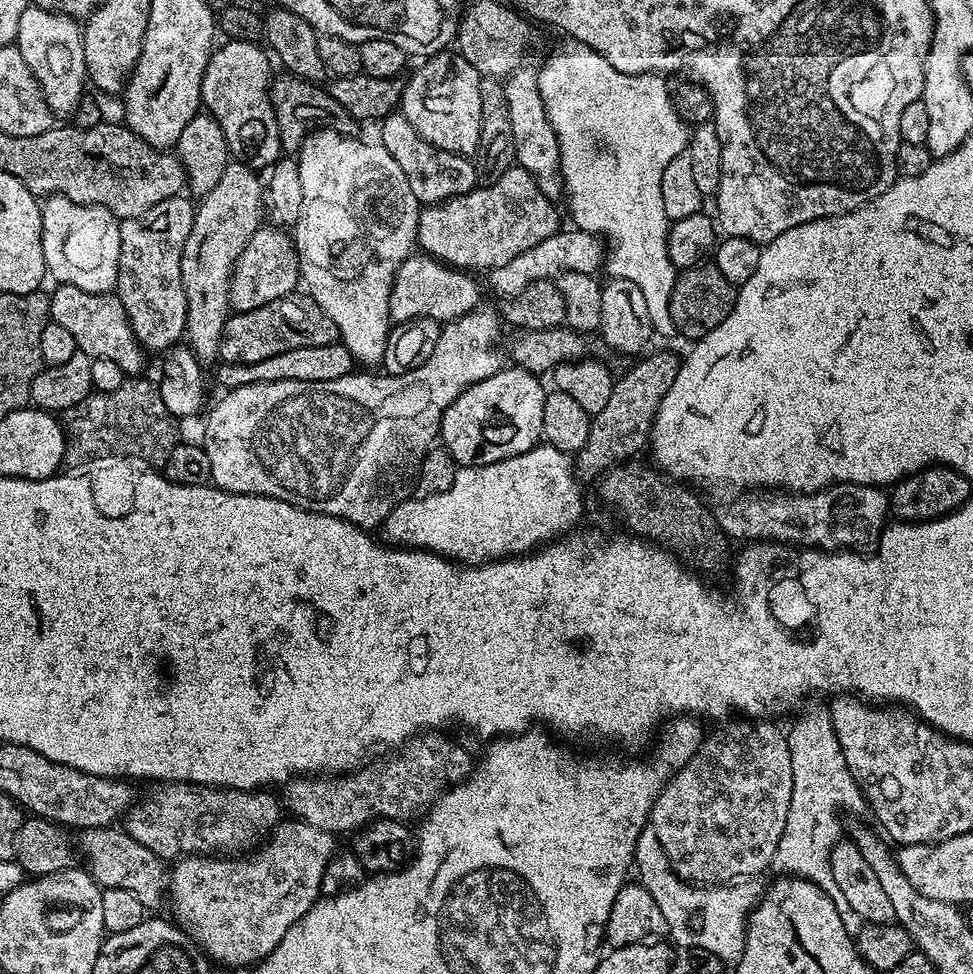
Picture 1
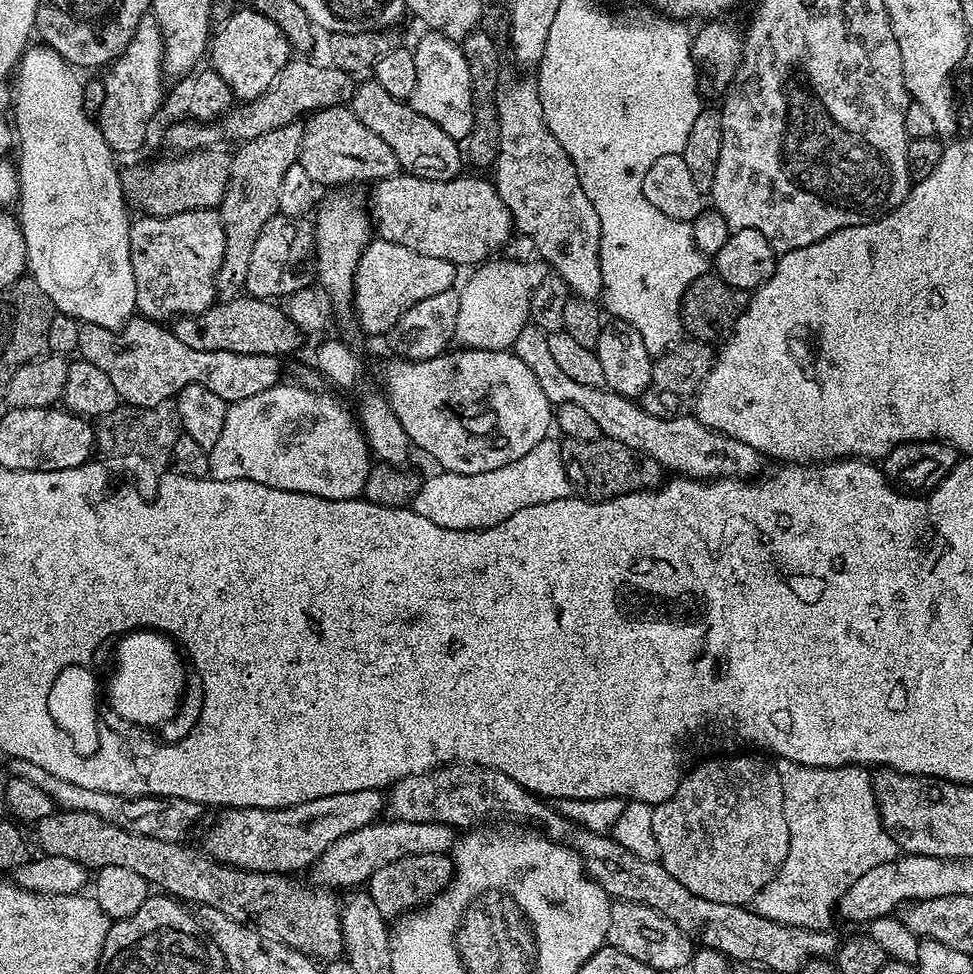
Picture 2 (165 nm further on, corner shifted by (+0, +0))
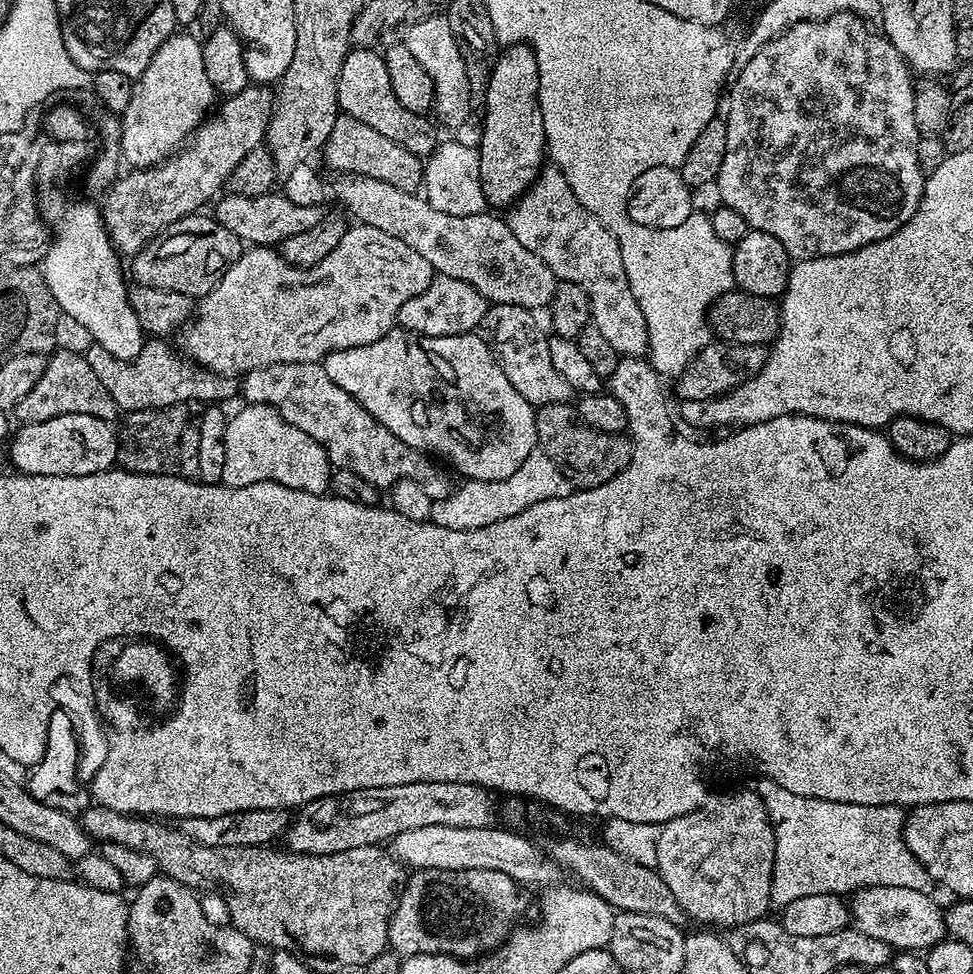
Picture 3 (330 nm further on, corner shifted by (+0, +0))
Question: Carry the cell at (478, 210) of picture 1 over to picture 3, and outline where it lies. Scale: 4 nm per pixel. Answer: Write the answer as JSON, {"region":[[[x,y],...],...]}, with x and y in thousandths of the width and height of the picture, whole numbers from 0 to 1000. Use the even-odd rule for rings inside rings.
{"region":[[[236,197],[234,201],[229,200],[220,213],[220,224],[226,230],[232,232],[250,249],[268,254],[287,252],[302,240],[331,230],[335,224],[331,211],[302,211],[302,207],[298,207],[286,197],[276,197],[268,201],[251,201],[246,197]]]}

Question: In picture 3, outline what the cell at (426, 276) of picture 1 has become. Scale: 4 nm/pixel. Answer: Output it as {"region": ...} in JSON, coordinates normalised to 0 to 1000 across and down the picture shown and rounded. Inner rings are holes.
{"region":[[[372,229],[359,233],[357,240],[351,244],[351,248],[347,248],[347,253],[342,259],[335,261],[335,265],[331,265],[331,269],[327,269],[318,275],[307,275],[298,269],[294,269],[283,254],[259,253],[248,258],[247,264],[235,273],[232,281],[228,281],[228,285],[220,294],[220,298],[213,300],[205,309],[195,332],[188,338],[187,344],[184,346],[184,348],[186,347],[184,356],[187,358],[188,364],[192,366],[194,370],[199,370],[210,378],[215,378],[217,382],[224,382],[239,388],[261,380],[265,376],[277,376],[290,372],[324,374],[332,371],[333,367],[338,366],[341,361],[356,359],[364,355],[376,355],[380,351],[388,351],[388,347],[393,347],[405,336],[407,323],[409,318],[413,318],[413,313],[421,310],[421,306],[425,306],[425,302],[434,302],[434,298],[438,298],[438,294],[442,294],[445,282],[442,269],[438,269],[438,265],[434,265],[434,261],[421,257],[421,253],[417,253],[417,248],[409,248],[409,244],[401,244],[401,240],[393,240],[393,236],[384,236],[384,232],[376,232]]]}

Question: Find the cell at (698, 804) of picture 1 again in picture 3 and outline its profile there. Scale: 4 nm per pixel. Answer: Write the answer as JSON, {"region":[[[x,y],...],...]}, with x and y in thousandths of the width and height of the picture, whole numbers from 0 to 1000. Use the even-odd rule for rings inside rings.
{"region":[[[769,811],[769,813],[740,813],[737,817],[729,816],[724,824],[717,826],[709,836],[701,836],[697,840],[693,840],[689,844],[678,847],[678,855],[676,856],[676,881],[672,884],[672,890],[677,895],[678,900],[684,906],[684,910],[689,910],[689,918],[693,918],[693,922],[697,922],[697,930],[701,930],[704,941],[708,946],[716,945],[719,948],[716,950],[719,951],[744,949],[743,952],[745,954],[750,954],[756,952],[758,949],[784,945],[790,939],[791,910],[793,909],[797,884],[798,857],[793,851],[793,842],[789,838],[789,833],[781,816],[775,811]]]}

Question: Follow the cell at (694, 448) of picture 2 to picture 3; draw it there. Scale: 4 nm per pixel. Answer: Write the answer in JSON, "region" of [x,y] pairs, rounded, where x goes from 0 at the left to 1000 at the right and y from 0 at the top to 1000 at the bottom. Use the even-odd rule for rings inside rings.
{"region":[[[506,312],[497,323],[495,344],[510,364],[510,371],[516,376],[520,388],[524,388],[524,396],[528,396],[528,400],[532,400],[541,413],[548,417],[585,414],[590,407],[586,392],[582,392],[582,388],[569,380],[569,372],[565,372],[564,342],[558,341],[547,324],[550,323],[545,316]]]}

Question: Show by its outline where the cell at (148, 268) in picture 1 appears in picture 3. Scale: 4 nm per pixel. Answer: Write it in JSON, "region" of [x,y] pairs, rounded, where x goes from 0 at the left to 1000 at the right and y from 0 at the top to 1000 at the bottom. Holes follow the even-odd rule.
{"region":[[[198,220],[179,228],[169,235],[168,239],[155,246],[145,259],[135,264],[136,279],[139,291],[158,294],[162,298],[183,298],[183,302],[191,302],[198,306],[209,306],[213,300],[232,281],[232,277],[247,264],[249,247],[232,232],[228,231],[217,221]]]}

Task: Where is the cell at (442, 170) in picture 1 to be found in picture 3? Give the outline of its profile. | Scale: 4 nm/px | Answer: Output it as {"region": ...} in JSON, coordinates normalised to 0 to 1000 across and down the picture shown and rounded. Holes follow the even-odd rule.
{"region":[[[363,48],[358,52],[347,76],[345,105],[353,118],[368,121],[368,125],[376,125],[376,129],[388,133],[388,138],[401,142],[401,146],[409,146],[409,150],[421,154],[421,158],[439,162],[449,152],[450,141],[444,132],[445,124],[439,118],[431,119],[425,117],[425,113],[417,113],[417,109],[409,105],[405,88],[401,86],[397,64],[387,50]]]}

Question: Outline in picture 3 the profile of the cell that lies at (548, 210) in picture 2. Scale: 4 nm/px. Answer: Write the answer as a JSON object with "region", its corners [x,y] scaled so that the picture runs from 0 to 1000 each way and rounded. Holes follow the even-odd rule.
{"region":[[[556,172],[551,185],[521,215],[520,225],[528,244],[532,244],[545,261],[557,265],[572,289],[590,290],[602,298],[608,319],[606,331],[632,361],[638,367],[661,367],[667,360],[664,329],[652,306],[652,298],[647,298],[639,257],[631,240],[590,203],[590,195],[586,195],[586,187],[582,187],[576,172]]]}

